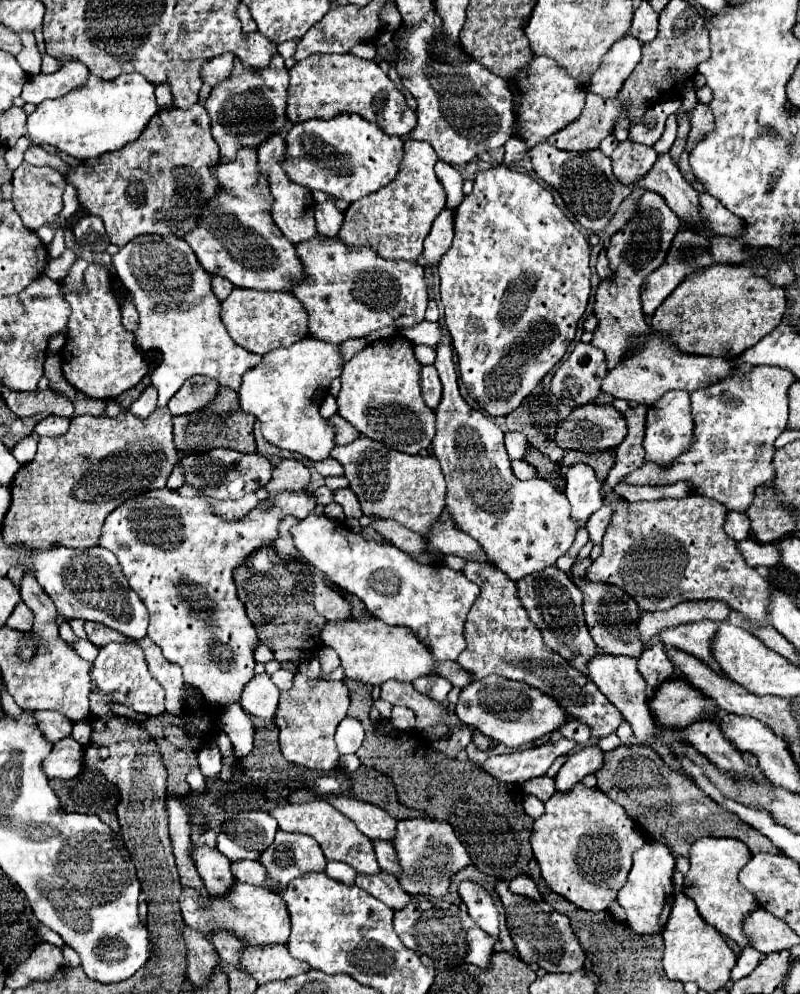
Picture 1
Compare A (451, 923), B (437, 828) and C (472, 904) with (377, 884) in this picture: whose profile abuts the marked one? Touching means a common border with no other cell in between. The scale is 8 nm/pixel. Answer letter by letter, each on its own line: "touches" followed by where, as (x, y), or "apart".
A: touches (405, 906)
B: touches (404, 889)
C: apart

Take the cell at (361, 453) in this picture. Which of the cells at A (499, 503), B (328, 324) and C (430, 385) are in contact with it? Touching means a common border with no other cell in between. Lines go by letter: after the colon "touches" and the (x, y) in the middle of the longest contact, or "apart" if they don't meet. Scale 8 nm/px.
A: touches (443, 477)
B: apart
C: apart

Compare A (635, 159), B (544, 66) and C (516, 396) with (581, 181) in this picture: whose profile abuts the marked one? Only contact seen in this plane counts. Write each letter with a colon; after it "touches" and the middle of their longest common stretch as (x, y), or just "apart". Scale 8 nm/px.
A: touches (616, 177)
B: touches (537, 142)
C: touches (581, 229)

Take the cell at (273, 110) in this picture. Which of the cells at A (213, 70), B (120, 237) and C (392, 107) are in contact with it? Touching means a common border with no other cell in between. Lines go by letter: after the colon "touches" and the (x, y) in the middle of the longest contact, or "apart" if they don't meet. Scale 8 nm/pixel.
A: touches (227, 76)
B: touches (210, 129)
C: touches (286, 98)

